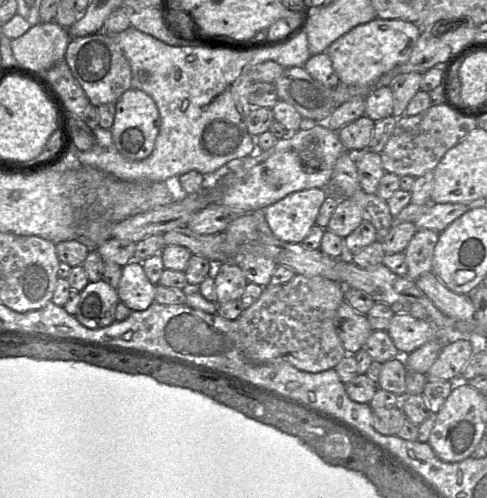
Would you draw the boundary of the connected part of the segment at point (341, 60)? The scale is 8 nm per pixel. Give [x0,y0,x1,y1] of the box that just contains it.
[326,18,421,86]

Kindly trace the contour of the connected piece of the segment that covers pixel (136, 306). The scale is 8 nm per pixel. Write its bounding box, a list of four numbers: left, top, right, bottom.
[118,261,156,311]

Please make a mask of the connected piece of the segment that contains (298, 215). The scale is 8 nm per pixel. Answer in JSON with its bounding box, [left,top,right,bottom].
[265,188,327,244]

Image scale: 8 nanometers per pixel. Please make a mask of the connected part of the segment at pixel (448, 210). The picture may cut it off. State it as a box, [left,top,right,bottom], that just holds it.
[414,203,469,233]

